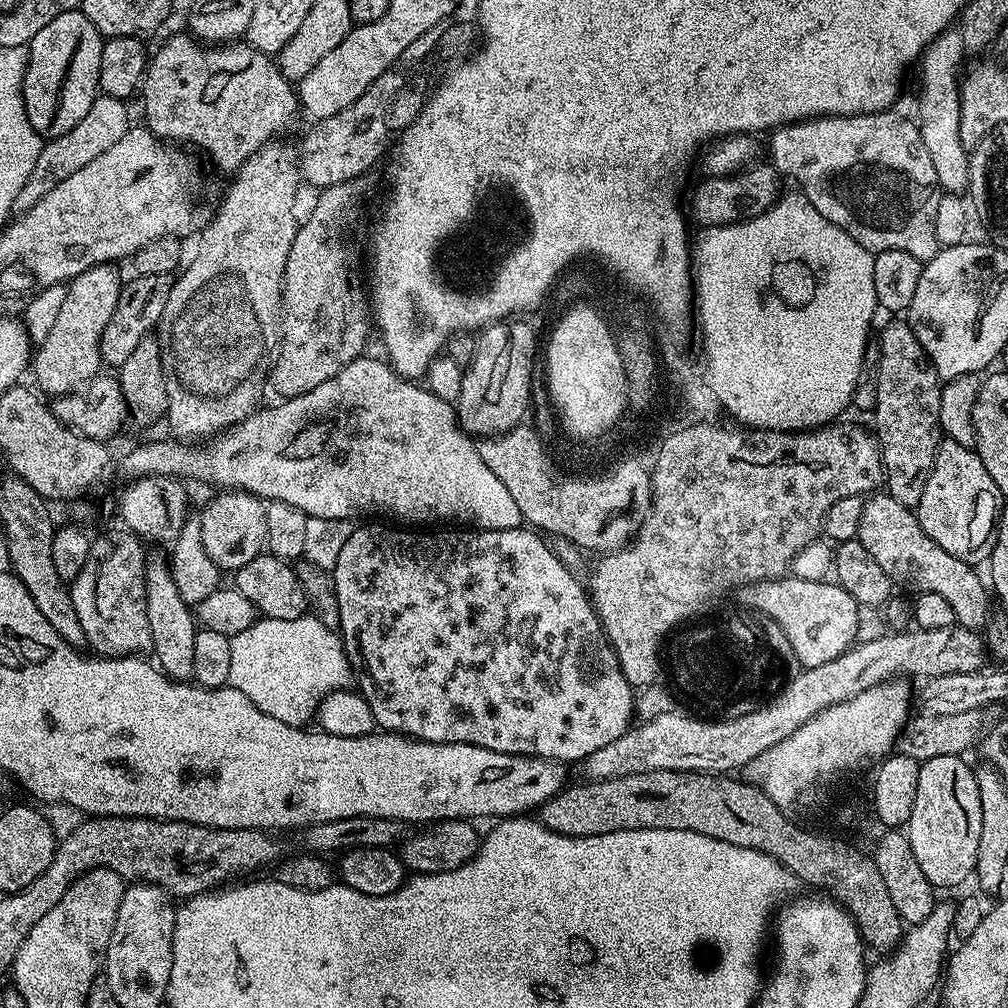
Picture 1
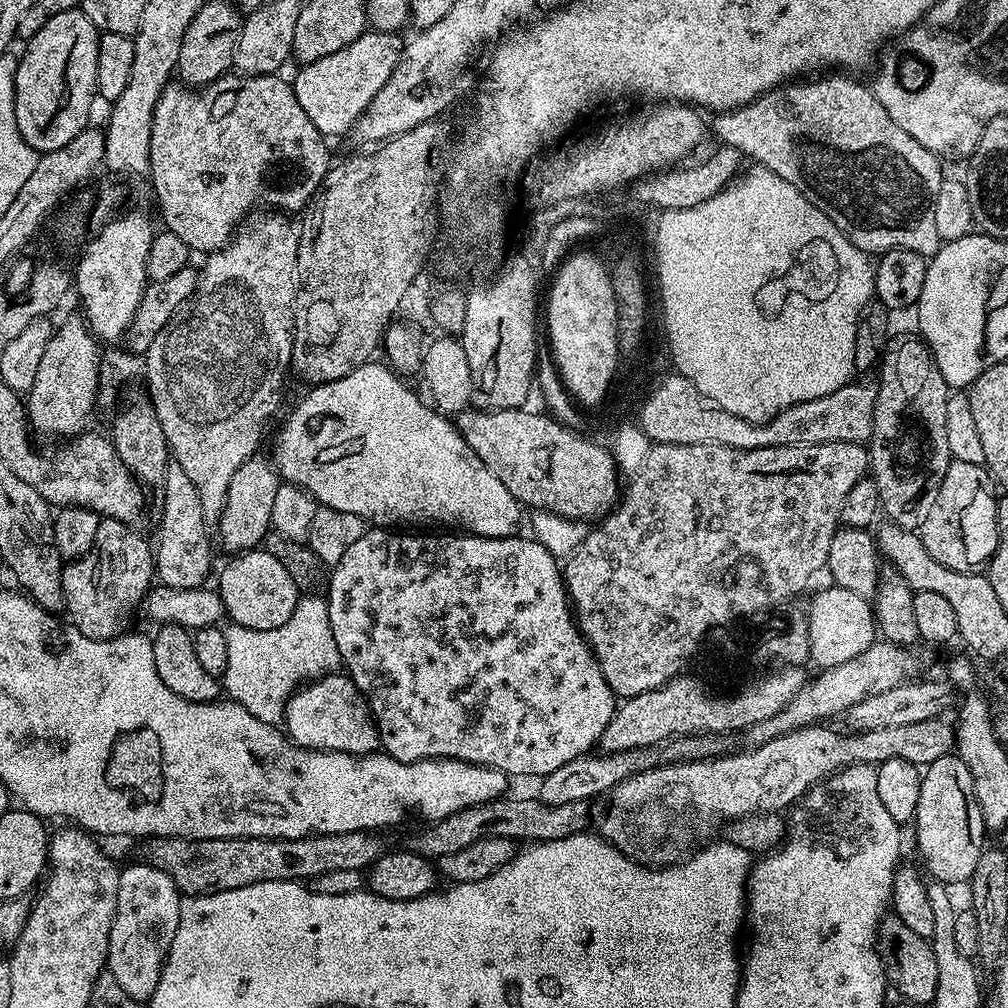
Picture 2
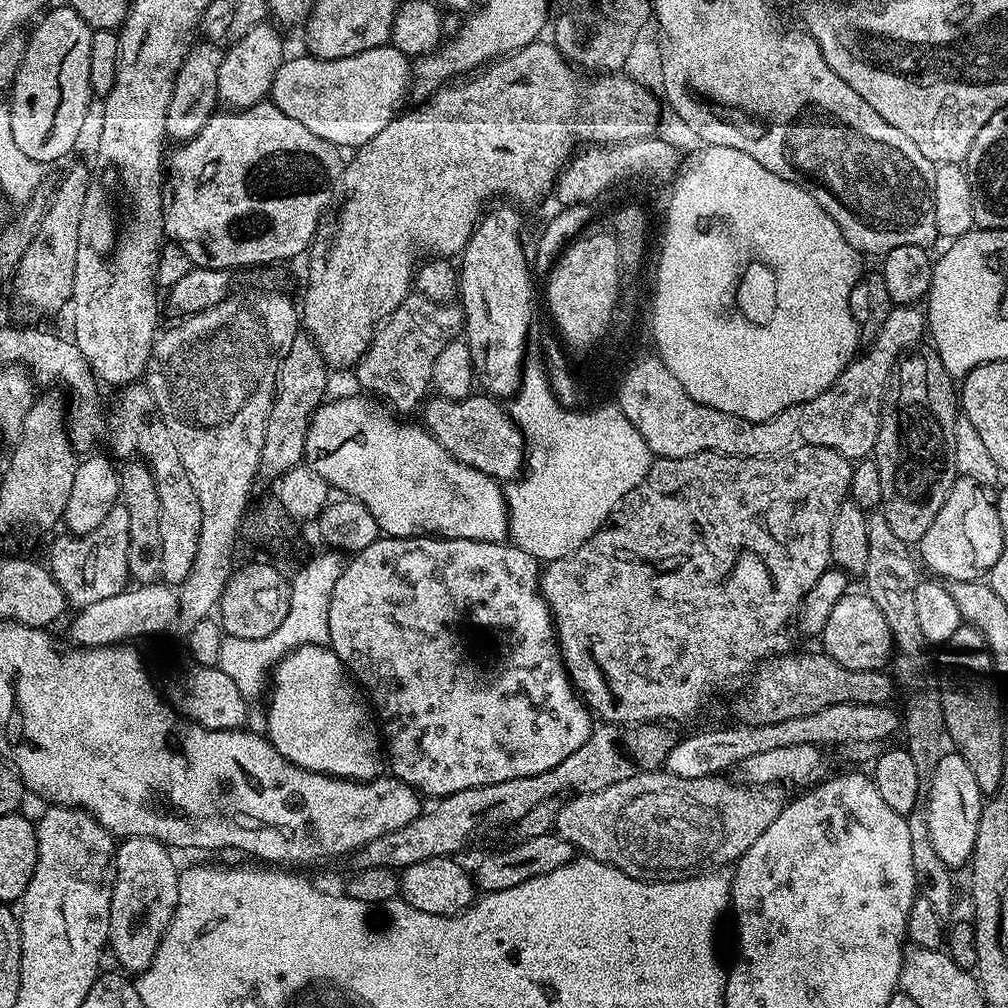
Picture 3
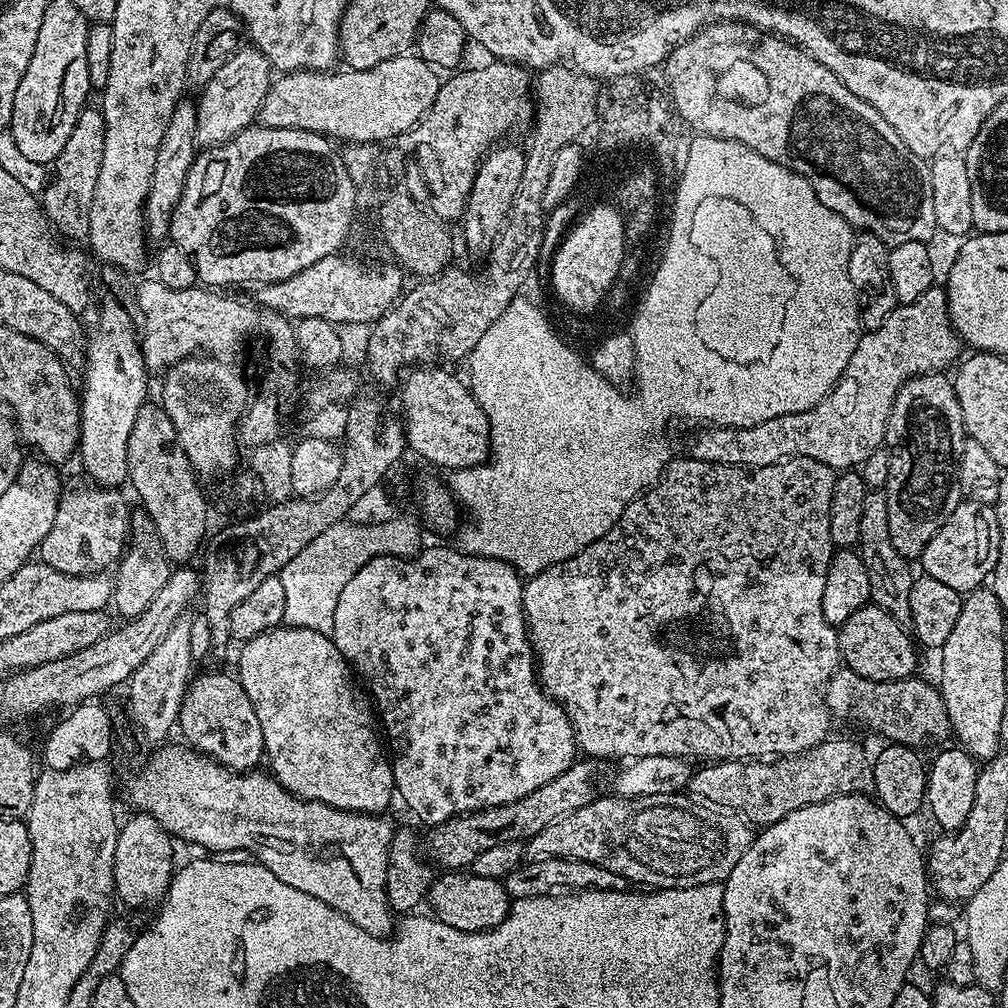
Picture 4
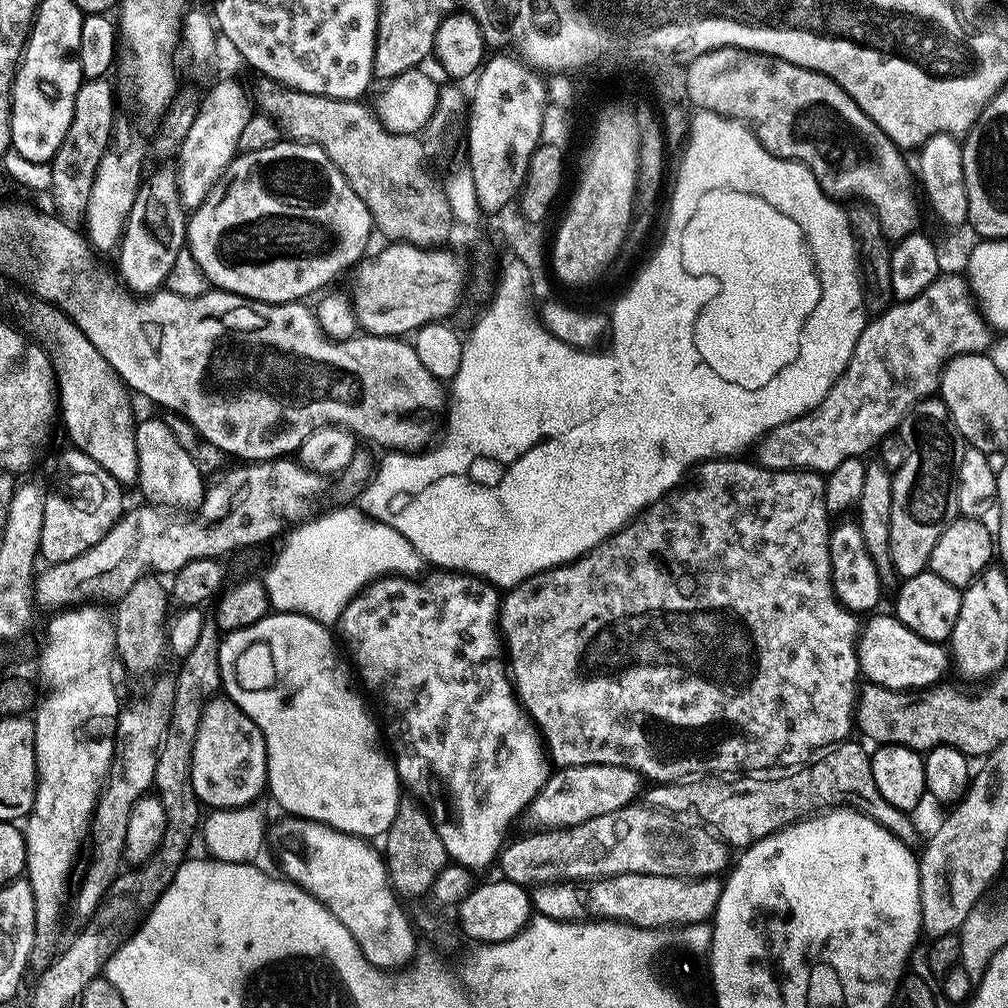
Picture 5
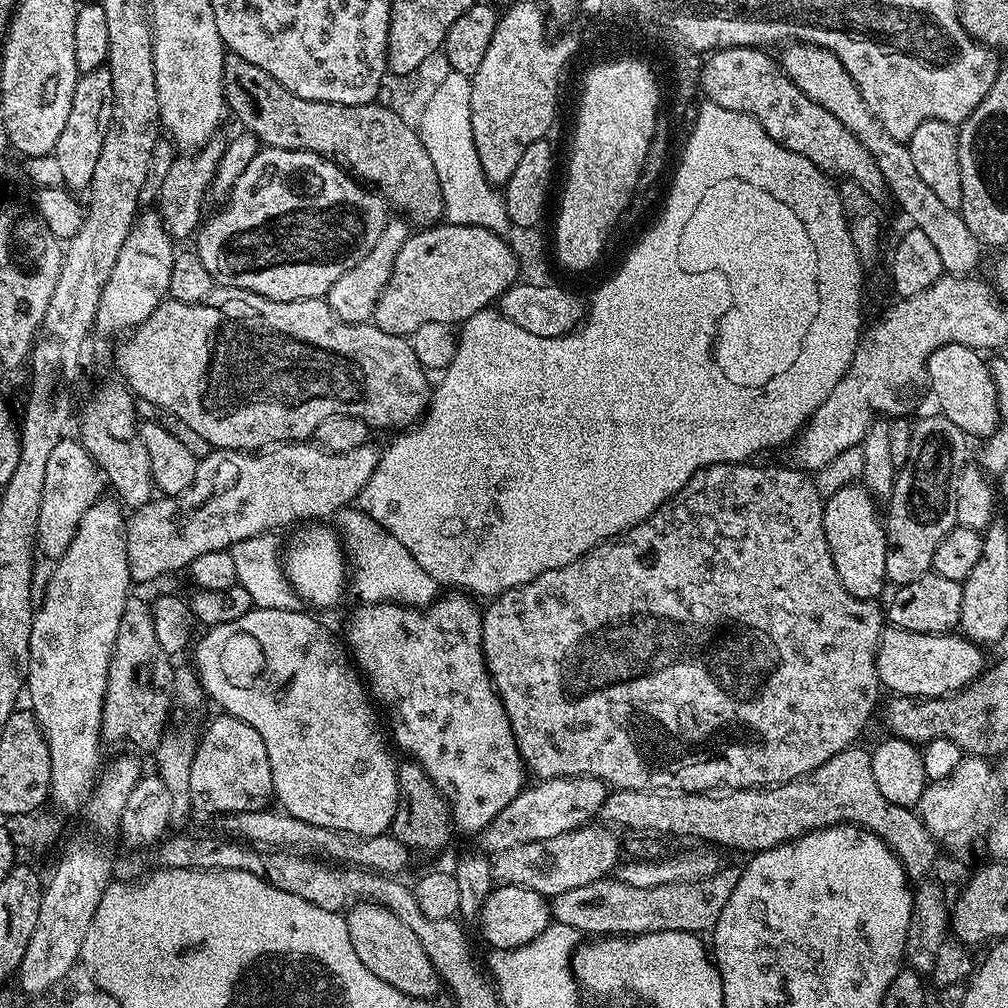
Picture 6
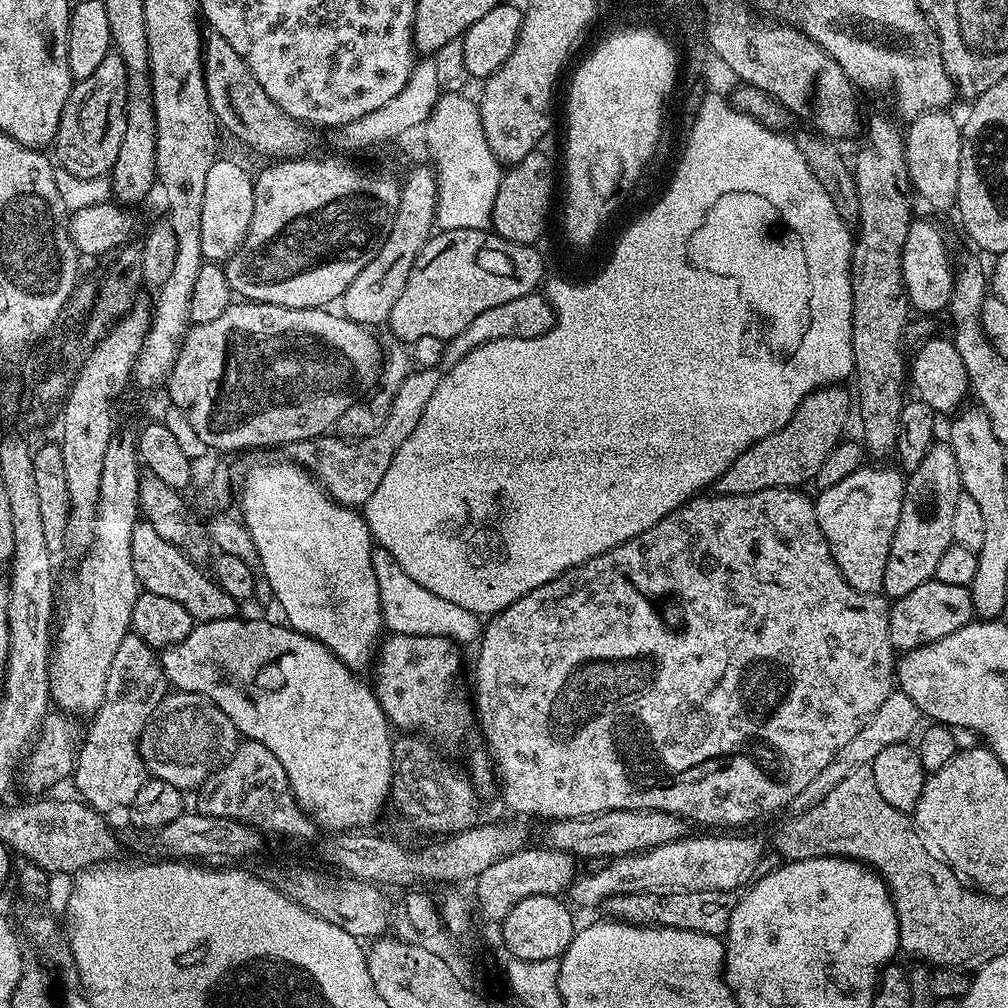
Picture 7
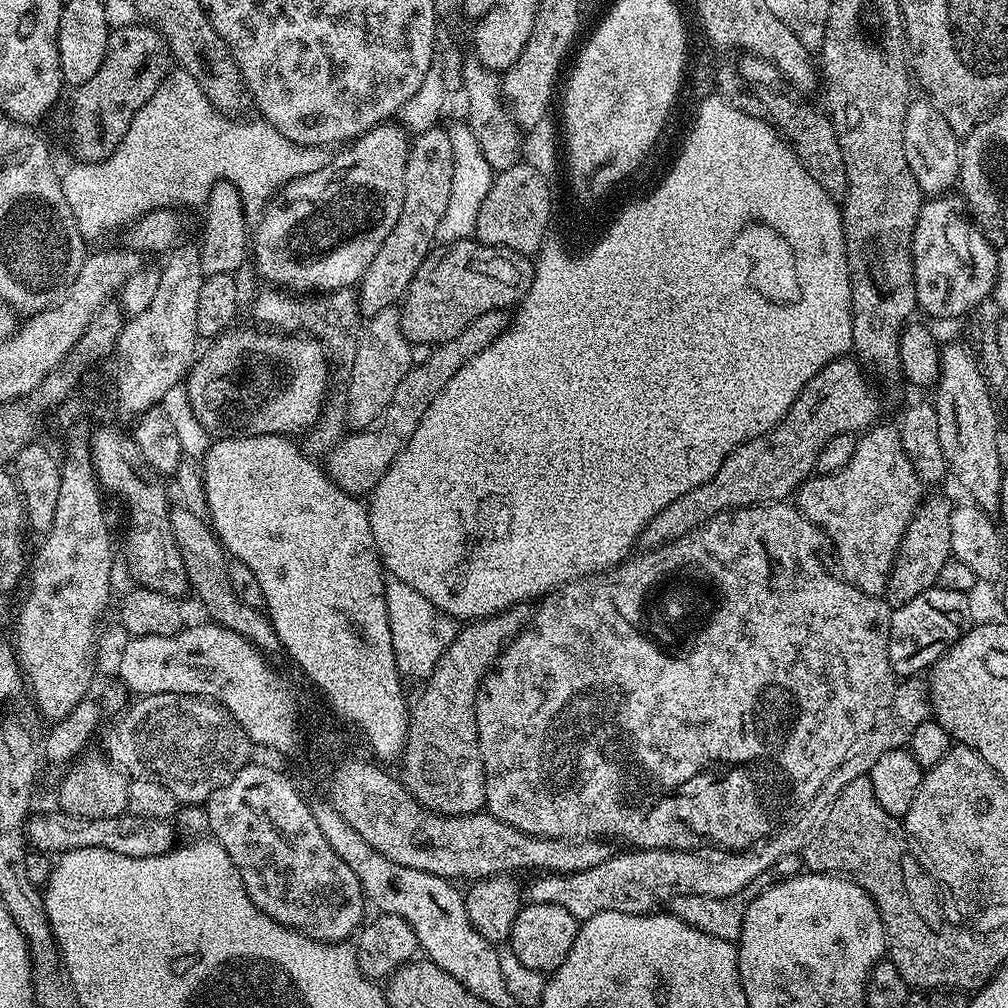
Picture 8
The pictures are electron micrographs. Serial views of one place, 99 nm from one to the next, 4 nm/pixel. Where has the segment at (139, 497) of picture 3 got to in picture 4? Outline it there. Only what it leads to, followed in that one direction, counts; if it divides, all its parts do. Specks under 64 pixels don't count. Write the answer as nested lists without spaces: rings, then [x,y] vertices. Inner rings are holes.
[[[143,510],[133,511],[128,517],[128,539],[123,556],[115,565],[114,587],[112,589],[111,603],[116,604],[118,611],[124,618],[140,616],[150,602],[158,595],[158,590],[166,586],[166,578],[170,578],[173,565],[168,559],[166,550],[162,546],[162,538],[154,526],[154,518]]]

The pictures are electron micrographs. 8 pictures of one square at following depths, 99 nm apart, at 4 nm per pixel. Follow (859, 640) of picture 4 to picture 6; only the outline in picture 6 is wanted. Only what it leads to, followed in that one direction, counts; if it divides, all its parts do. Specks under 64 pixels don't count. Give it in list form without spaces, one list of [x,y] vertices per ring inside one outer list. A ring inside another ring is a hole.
[[[889,627],[880,638],[876,651],[876,669],[881,685],[887,691],[889,688],[889,693],[917,698],[951,696],[967,688],[985,671],[983,652],[979,645],[964,639],[960,634],[935,636]]]

